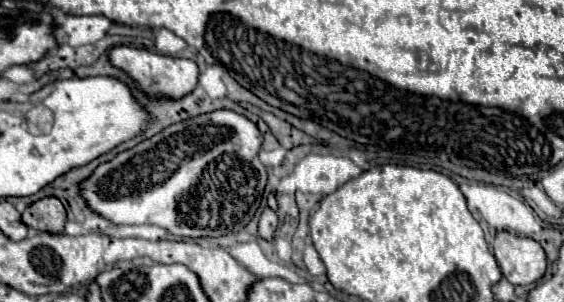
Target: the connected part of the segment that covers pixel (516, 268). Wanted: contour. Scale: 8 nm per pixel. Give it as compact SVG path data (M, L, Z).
M497 231L493 255L503 271L503 277L513 285L529 285L539 281L547 267L545 251L541 251L537 241L509 231Z

